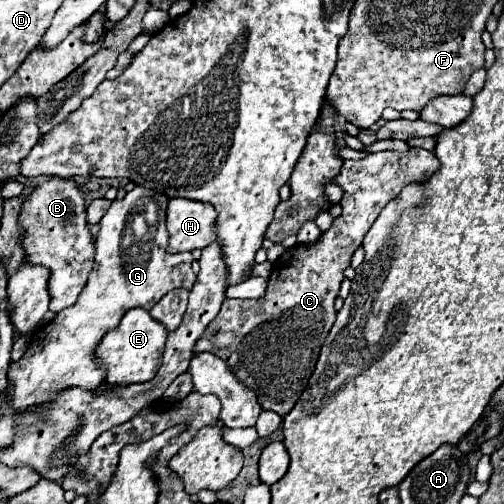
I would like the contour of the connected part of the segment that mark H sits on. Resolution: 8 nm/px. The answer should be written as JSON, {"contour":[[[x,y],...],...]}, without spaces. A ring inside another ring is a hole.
{"contour":[[[170,199],[166,209],[166,229],[170,235],[166,251],[182,253],[204,249],[216,239],[216,233],[212,233],[212,221],[216,221],[216,209],[212,209],[212,205],[188,199]]]}

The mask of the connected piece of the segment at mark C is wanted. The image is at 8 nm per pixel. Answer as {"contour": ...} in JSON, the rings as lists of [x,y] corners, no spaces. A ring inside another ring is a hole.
{"contour":[[[418,147],[408,151],[380,151],[364,159],[346,159],[332,183],[344,189],[342,213],[314,243],[286,249],[272,267],[266,295],[260,299],[226,299],[220,313],[206,327],[194,353],[210,351],[224,359],[236,377],[250,387],[262,409],[288,415],[300,399],[314,371],[320,349],[334,325],[334,301],[346,267],[364,235],[400,189],[412,181],[426,181],[440,167],[434,153]]]}

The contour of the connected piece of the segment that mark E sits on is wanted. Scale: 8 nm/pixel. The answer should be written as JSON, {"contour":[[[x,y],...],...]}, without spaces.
{"contour":[[[136,307],[122,317],[116,329],[110,329],[102,337],[102,341],[94,351],[94,361],[106,371],[106,383],[110,385],[144,383],[156,375],[166,339],[168,339],[168,329],[160,321],[156,321],[148,311]]]}

